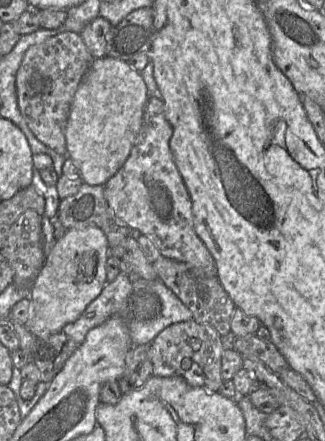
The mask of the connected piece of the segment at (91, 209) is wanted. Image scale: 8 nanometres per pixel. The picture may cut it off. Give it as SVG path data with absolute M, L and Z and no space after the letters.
M83 182L76 194L60 200L57 218L67 230L88 226L100 228L107 237L109 248L131 236L131 229L121 223L109 207L104 185Z

